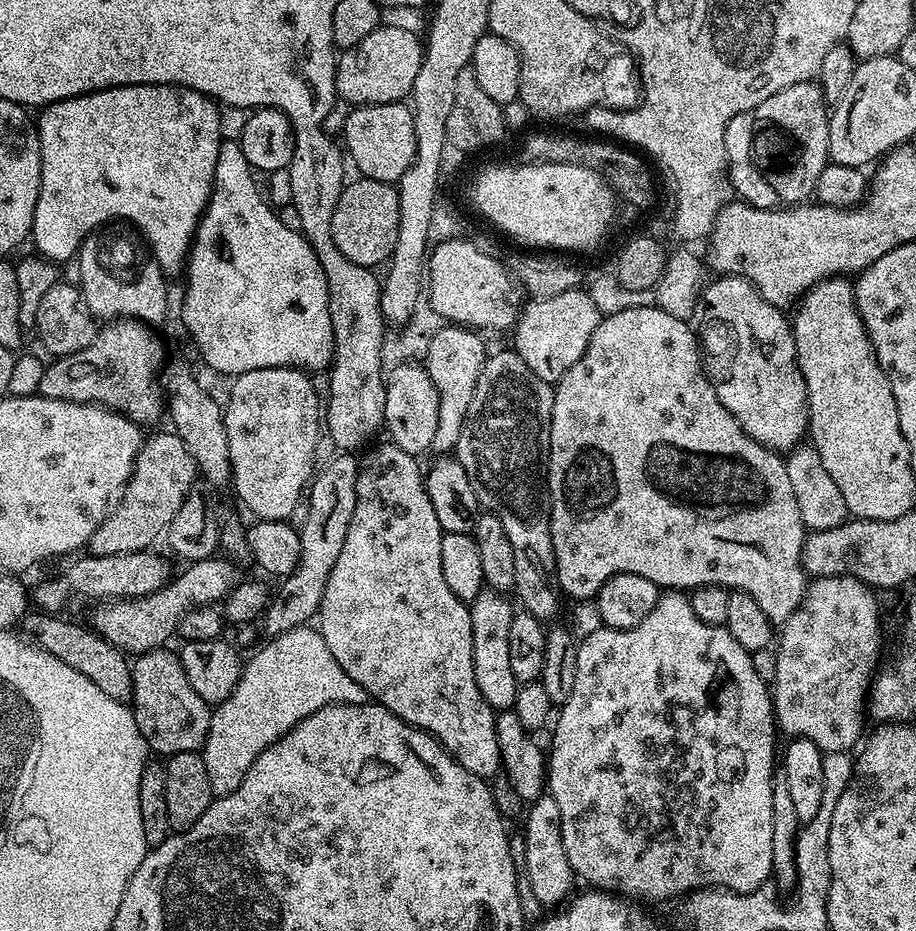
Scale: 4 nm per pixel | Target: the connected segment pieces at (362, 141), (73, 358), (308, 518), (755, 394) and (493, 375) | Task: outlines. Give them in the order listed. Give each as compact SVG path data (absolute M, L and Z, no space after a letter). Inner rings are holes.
M407 103L361 104L353 107L344 120L343 147L347 155L356 163L361 177L395 185L406 174L414 162L416 139L414 138L414 118Z
M131 318L105 323L90 346L77 353L55 357L45 367L39 395L62 402L98 404L112 412L121 412L126 419L141 426L154 423L166 408L161 381L153 376L136 376L136 372L152 372L152 368L160 372L165 363L165 349L162 344L152 344L156 332L148 336L151 330L140 332L140 328L132 328Z
M340 454L327 461L313 475L306 492L304 525L299 525L300 557L298 566L283 577L280 589L275 589L270 603L263 613L264 628L269 637L280 636L295 628L307 625L308 620L320 611L322 594L326 594L326 582L330 582L330 570L338 562L338 553L346 542L346 530L356 505L356 470L358 460L352 454ZM324 468L324 469L322 469ZM321 471L321 472L320 472ZM308 504L308 509L307 508Z
M720 274L715 279L716 284L709 283L703 289L703 297L708 297L708 312L699 313L698 327L698 343L708 381L718 394L718 402L722 402L722 406L734 414L738 426L742 426L747 436L778 453L787 453L805 439L808 430L804 379L796 366L796 344L790 338L789 325L780 324L781 309L759 299L757 293L750 290L739 276Z
M514 350L496 352L493 356L491 353L484 361L482 374L478 374L478 386L454 449L455 459L466 470L466 478L470 486L474 486L474 494L481 509L494 513L506 530L506 538L510 538L510 547L514 550L514 592L520 595L524 603L521 604L523 611L534 614L534 618L542 622L552 622L548 620L559 614L562 601L560 583L556 577L554 542L550 534L552 499L548 496L546 475L553 391L553 385L538 378L538 374L534 374Z

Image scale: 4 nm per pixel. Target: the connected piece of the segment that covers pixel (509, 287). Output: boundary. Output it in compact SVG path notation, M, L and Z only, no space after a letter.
M465 238L439 241L426 260L426 296L445 321L473 330L508 328L522 311L522 289L513 273Z

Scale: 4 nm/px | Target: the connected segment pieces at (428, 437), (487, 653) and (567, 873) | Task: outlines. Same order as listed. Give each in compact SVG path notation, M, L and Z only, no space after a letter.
M400 362L397 368L386 376L386 410L384 411L384 428L388 432L387 439L396 444L406 454L419 457L420 452L428 452L434 442L434 429L438 427L438 390L434 382L430 382L430 374L420 362Z
M485 590L470 604L470 626L472 627L472 657L474 658L474 682L482 690L482 698L493 710L515 709L516 689L514 670L510 666L510 622L514 605L503 592Z
M545 794L527 805L528 817L524 820L522 835L525 842L522 871L530 878L535 897L545 909L552 910L563 905L573 895L574 873L566 849L562 847L562 814L558 802L550 794Z

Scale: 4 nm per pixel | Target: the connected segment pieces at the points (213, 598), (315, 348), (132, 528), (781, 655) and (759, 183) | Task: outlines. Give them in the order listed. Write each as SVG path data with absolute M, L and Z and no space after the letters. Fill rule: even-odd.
M213 558L211 560L193 560L181 576L173 575L164 587L149 596L136 596L133 600L109 600L100 602L91 609L90 627L107 644L113 644L125 654L149 652L163 648L171 636L177 635L180 619L191 610L207 604L219 605L228 599L228 593L236 587L238 577L231 559Z
M221 139L218 150L218 162L214 170L214 182L208 204L204 207L204 213L200 224L196 228L196 235L192 237L192 247L186 257L186 273L188 272L188 285L184 288L184 324L188 327L188 336L192 339L194 347L200 351L202 364L212 367L229 378L235 378L246 374L250 370L259 368L299 368L316 374L319 368L327 369L332 363L332 354L335 352L334 330L330 322L330 306L328 305L328 283L326 274L322 274L322 266L316 257L316 249L308 243L303 232L284 226L279 220L277 209L268 203L265 193L256 185L257 177L254 175L250 162L246 162L246 154L242 154L242 146L239 139Z
M171 430L156 432L149 440L147 437L141 443L136 455L136 465L132 468L132 477L124 485L114 507L105 516L104 521L96 527L96 532L86 545L87 551L93 556L113 556L114 554L130 554L151 549L152 543L159 536L161 539L167 533L174 514L178 514L178 510L182 510L186 498L193 495L192 483L195 480L198 480L196 463L190 450L186 450L186 442L182 442L182 438L178 438L176 433Z
M813 579L808 585L808 591L805 592L804 601L798 606L798 610L794 610L794 614L790 614L790 618L779 629L778 643L774 648L776 678L771 681L770 691L776 723L783 735L785 732L785 737L806 738L814 742L814 746L818 746L823 753L851 753L861 743L865 735L866 701L878 671L878 665L882 660L880 657L880 608L876 605L876 596L877 593L861 580Z
M815 79L798 82L794 86L786 86L786 90L778 90L778 94L766 98L766 102L759 104L753 112L743 112L735 116L726 126L726 138L724 139L724 145L726 146L726 180L730 185L731 191L733 188L740 195L737 197L743 203L752 204L756 208L791 208L805 203L815 193L818 174L822 174L822 170L830 163L828 158L828 147L830 146L829 119L830 108L829 105L824 103L824 90Z

